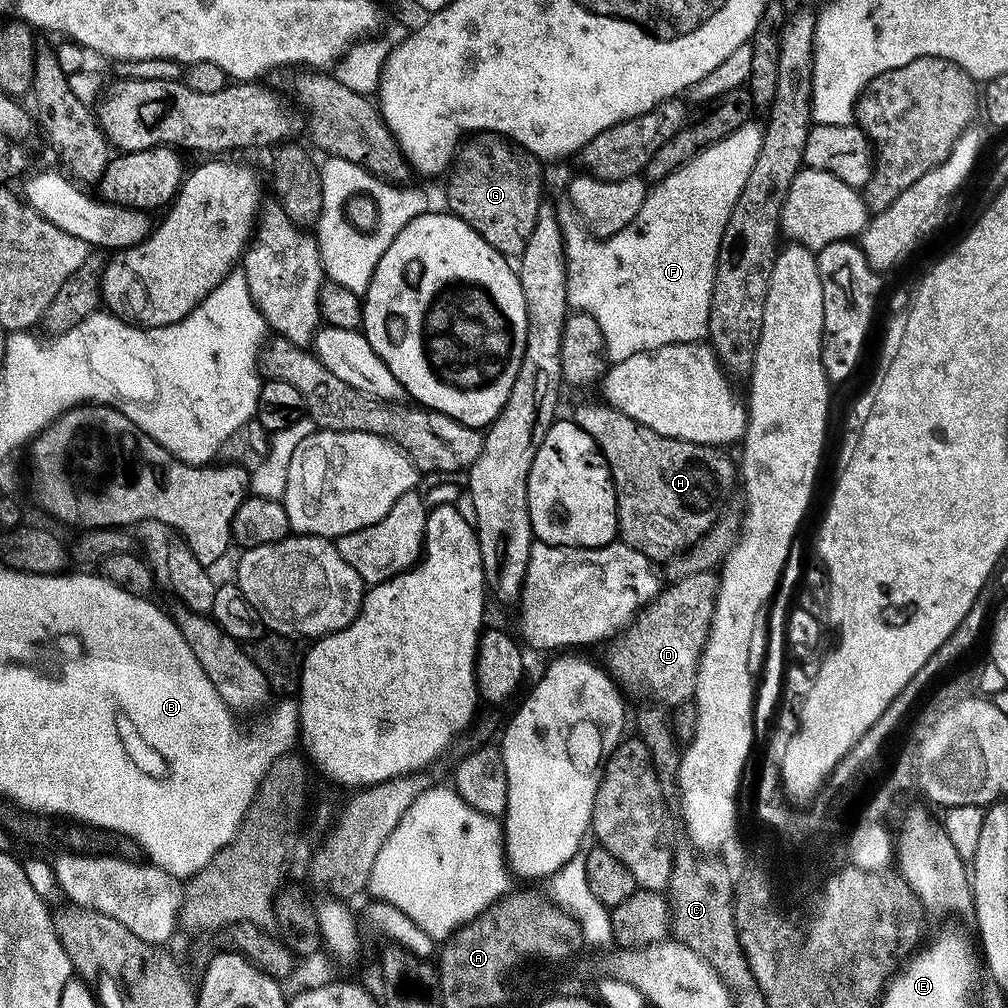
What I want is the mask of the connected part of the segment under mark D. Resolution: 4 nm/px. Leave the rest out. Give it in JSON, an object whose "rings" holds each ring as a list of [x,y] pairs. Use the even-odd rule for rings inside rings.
{"rings":[[[715,571],[690,574],[681,580],[673,580],[667,586],[661,587],[658,595],[640,609],[639,616],[620,635],[607,641],[606,671],[625,693],[641,692],[652,699],[649,701],[660,706],[679,706],[689,703],[695,697],[700,655],[704,653],[708,631],[714,618],[717,587],[718,576]]]}

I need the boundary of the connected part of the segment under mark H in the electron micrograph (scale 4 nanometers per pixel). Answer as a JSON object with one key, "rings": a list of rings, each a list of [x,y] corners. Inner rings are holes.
{"rings":[[[603,402],[578,405],[574,419],[579,428],[594,438],[608,463],[616,491],[618,536],[623,543],[646,554],[650,561],[667,562],[701,540],[716,525],[725,511],[724,503],[732,487],[738,484],[738,468],[724,453],[727,451],[710,444],[695,444],[663,436],[650,430],[650,426],[642,426],[642,422],[634,422],[634,418],[626,418],[626,414]]]}

